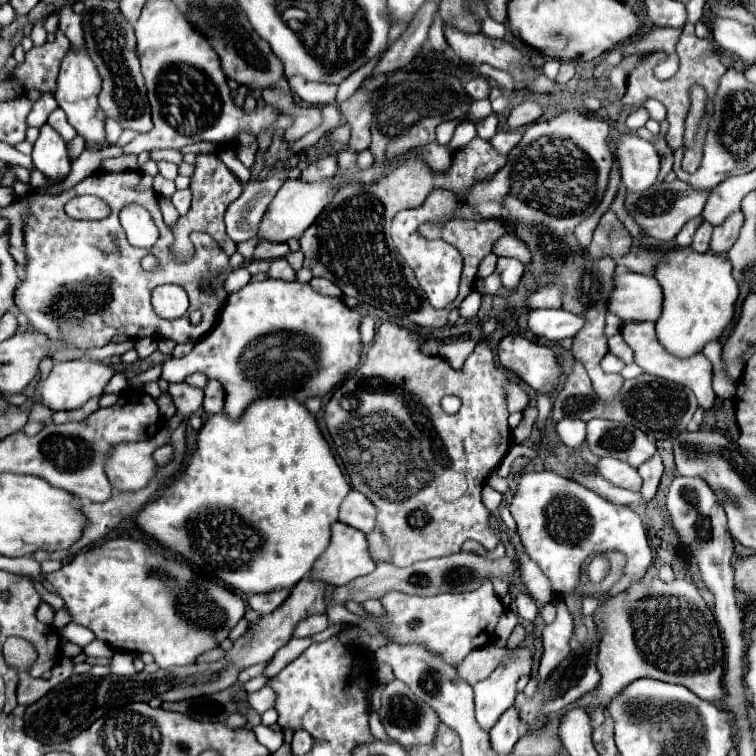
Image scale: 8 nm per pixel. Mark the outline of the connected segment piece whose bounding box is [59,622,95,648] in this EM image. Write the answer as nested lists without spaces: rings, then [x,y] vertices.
[[[75,622],[67,624],[59,634],[61,634],[61,638],[65,638],[65,640],[69,640],[69,642],[73,642],[73,644],[79,644],[81,648],[87,646],[87,644],[95,638],[89,628],[85,628],[85,626],[81,626],[81,624],[75,624]]]

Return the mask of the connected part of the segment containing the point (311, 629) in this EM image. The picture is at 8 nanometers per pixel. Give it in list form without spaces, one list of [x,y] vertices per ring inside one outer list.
[[[315,614],[315,616],[305,618],[301,624],[297,624],[293,636],[297,636],[297,638],[307,638],[307,636],[313,636],[313,634],[317,634],[317,632],[323,632],[327,626],[329,626],[327,616],[325,616],[325,614]]]

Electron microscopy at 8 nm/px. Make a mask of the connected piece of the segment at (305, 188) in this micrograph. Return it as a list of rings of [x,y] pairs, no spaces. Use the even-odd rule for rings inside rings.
[[[287,180],[275,198],[271,200],[261,224],[259,224],[259,238],[269,240],[269,242],[287,242],[289,238],[299,238],[319,216],[323,206],[333,198],[335,188],[331,186],[331,180],[315,182],[315,184],[305,184],[299,180]]]

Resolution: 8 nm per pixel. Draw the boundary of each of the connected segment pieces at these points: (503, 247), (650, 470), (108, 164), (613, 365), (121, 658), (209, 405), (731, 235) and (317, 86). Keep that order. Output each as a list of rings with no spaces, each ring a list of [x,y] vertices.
[[[505,234],[503,238],[499,238],[495,244],[493,244],[493,250],[491,250],[495,256],[509,256],[509,258],[517,258],[521,260],[523,264],[527,264],[531,260],[531,254],[529,254],[529,248],[523,246],[523,242],[519,242],[519,238],[515,238],[513,234]]]
[[[655,454],[651,456],[647,462],[643,462],[639,466],[639,474],[643,478],[643,488],[641,488],[641,496],[645,500],[653,498],[655,492],[657,492],[657,486],[661,482],[661,476],[663,476],[663,462],[661,462],[661,456]]]
[[[121,156],[113,160],[103,160],[105,170],[137,170],[137,158],[135,156]]]
[[[607,354],[607,356],[603,358],[601,366],[603,366],[603,370],[605,370],[607,374],[617,374],[617,372],[623,370],[623,360],[619,360],[619,358],[613,356],[613,354]]]
[[[115,650],[113,658],[111,658],[111,664],[109,664],[111,674],[117,674],[117,676],[131,676],[131,674],[135,674],[133,658],[135,658],[135,654],[131,654],[131,652]]]
[[[213,380],[213,384],[207,384],[205,386],[205,400],[203,400],[203,408],[205,412],[209,414],[215,414],[215,412],[221,412],[225,406],[225,390],[223,390],[223,384]]]
[[[735,212],[735,214],[731,214],[731,218],[727,218],[727,222],[723,222],[723,226],[715,226],[711,242],[709,242],[711,250],[717,254],[729,252],[731,246],[739,238],[741,226],[743,226],[743,212]]]
[[[291,76],[289,78],[291,90],[301,96],[309,104],[333,104],[337,86],[335,84],[321,84],[321,82],[309,82],[303,76]]]

